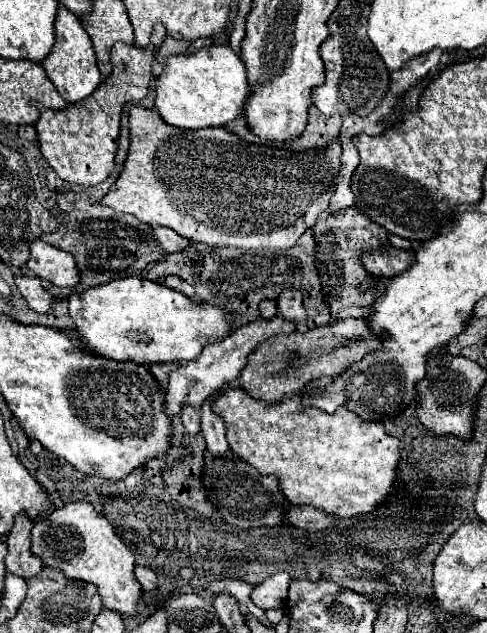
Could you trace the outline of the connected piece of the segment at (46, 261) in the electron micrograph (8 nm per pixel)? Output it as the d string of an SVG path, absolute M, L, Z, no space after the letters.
M42 240L32 242L30 260L26 264L38 278L48 280L54 286L74 288L80 282L80 272L72 254L54 248Z

